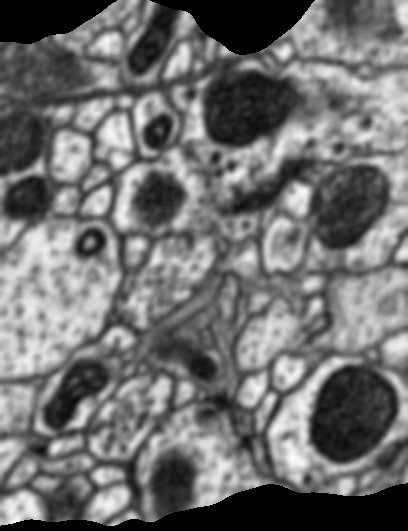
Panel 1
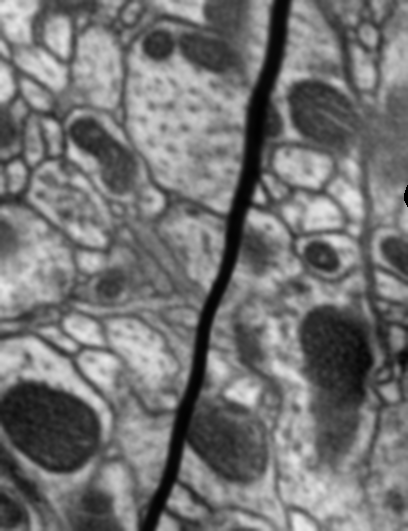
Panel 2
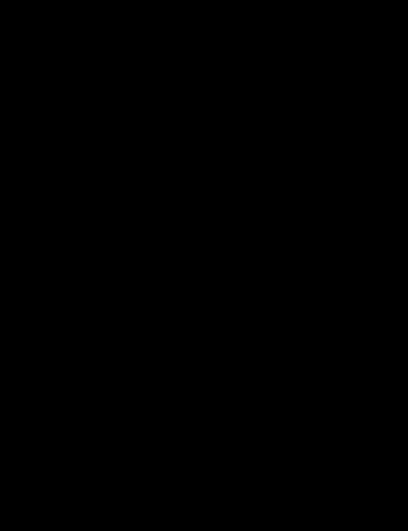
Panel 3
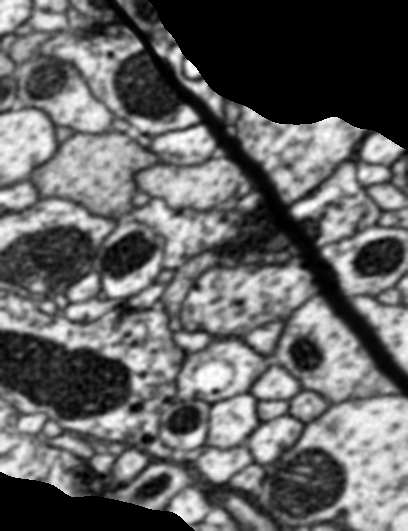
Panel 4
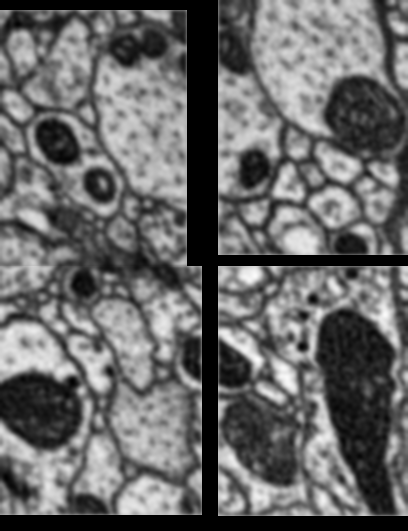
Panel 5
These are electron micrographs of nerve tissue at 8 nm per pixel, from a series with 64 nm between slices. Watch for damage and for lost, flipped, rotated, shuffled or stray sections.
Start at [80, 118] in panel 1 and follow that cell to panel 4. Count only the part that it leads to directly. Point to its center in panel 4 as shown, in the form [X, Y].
[217, 466]

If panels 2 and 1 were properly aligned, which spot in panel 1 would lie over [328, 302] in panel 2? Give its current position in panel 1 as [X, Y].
[202, 122]

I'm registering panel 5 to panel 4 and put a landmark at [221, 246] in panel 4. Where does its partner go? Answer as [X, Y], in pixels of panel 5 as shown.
[167, 284]

